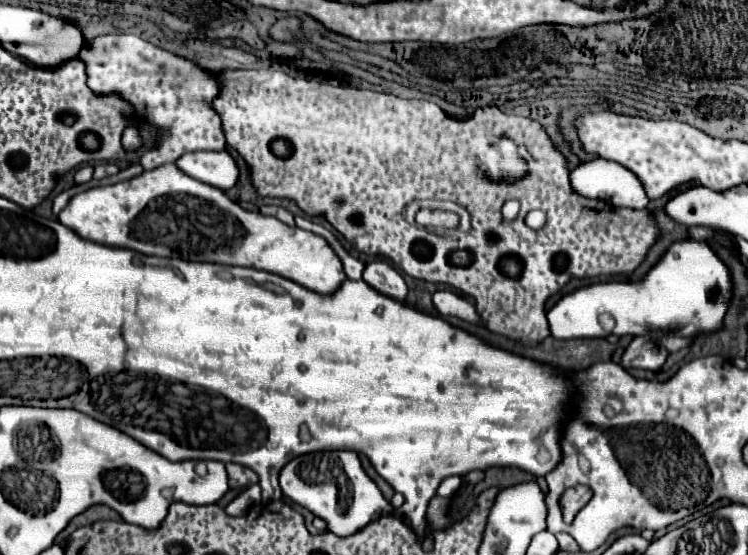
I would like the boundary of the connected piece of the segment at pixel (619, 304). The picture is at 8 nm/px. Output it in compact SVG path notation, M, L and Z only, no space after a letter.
M693 239L675 241L661 261L639 283L595 283L565 295L549 313L551 335L557 339L607 337L599 315L609 313L615 319L615 335L657 335L667 331L685 339L699 333L715 333L723 329L727 303L731 299L731 277L725 263L707 243Z

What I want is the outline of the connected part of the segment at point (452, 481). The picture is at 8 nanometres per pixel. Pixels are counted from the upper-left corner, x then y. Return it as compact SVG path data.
M449 477L449 479L445 479L443 483L441 483L441 487L437 489L437 495L441 495L441 497L451 497L451 495L455 495L457 493L457 489L461 487L461 477Z

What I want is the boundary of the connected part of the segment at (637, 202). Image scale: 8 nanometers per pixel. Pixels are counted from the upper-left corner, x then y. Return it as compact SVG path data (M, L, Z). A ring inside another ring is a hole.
M597 157L593 161L581 163L579 167L573 169L571 183L579 195L585 195L589 199L605 199L607 203L611 201L615 207L644 209L649 205L649 197L643 191L643 183L637 181L637 175L633 171L629 171L627 167L623 167L615 161L609 161L609 159Z

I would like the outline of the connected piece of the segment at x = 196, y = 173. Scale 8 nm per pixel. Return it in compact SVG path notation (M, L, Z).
M197 151L197 153L185 153L183 157L179 157L175 161L175 165L187 173L189 177L201 181L201 183L209 183L217 189L231 189L237 183L239 177L239 169L233 161L233 157L227 151Z

